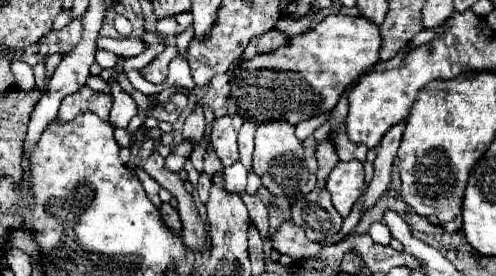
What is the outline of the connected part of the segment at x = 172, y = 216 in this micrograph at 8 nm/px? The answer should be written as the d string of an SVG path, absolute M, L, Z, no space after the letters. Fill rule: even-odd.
M161 203L159 211L161 211L161 217L165 219L165 223L167 223L171 229L177 229L177 231L181 229L181 219L179 219L177 209L173 209L169 203Z

